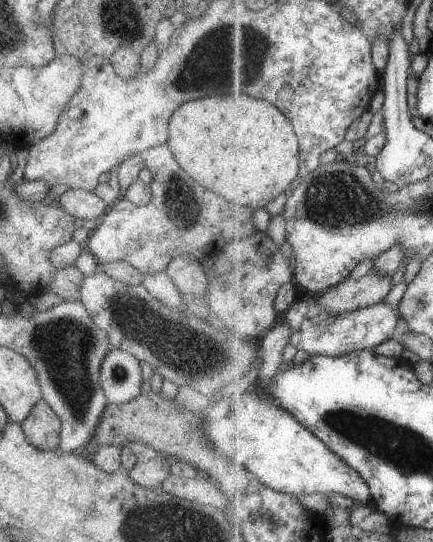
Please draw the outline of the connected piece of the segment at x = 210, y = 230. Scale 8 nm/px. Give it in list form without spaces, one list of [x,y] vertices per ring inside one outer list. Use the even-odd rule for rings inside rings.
[[[156,145],[140,156],[143,156],[144,167],[148,168],[152,175],[152,180],[148,184],[151,188],[151,199],[144,206],[134,206],[121,199],[115,200],[108,206],[97,221],[94,230],[90,231],[89,237],[83,243],[98,265],[112,261],[124,261],[143,275],[164,273],[168,263],[177,256],[189,256],[200,262],[215,265],[218,253],[228,241],[248,238],[257,231],[254,226],[254,209],[242,203],[235,205],[226,202],[215,192],[202,188],[190,176],[186,176],[186,172],[178,166],[168,145]]]

